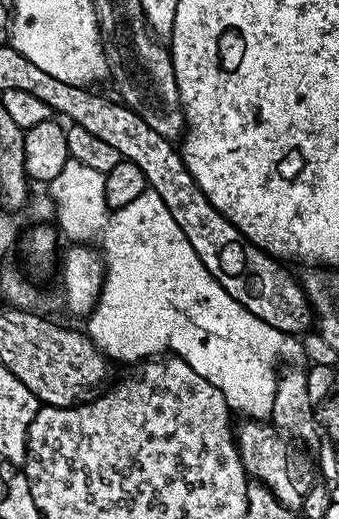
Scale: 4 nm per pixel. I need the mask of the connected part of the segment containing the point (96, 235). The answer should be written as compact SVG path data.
M70 174L59 175L51 182L51 188L54 188L54 190L57 191L57 196L55 195L55 224L59 229L60 235L64 237L64 239L66 236L66 238L69 239L69 242L97 242L93 240L102 239L101 244L99 243L99 252L103 257L105 266L105 281L101 287L101 293L97 299L97 304L93 307L93 311L90 312L87 317L87 323L89 323L87 334L95 342L95 346L99 351L104 352L110 361L116 362L116 360L126 360L129 364L134 363L133 365L136 365L138 362L144 362L150 358L160 357L162 354L175 355L183 362L187 362L187 366L191 366L191 370L195 370L195 374L200 374L202 378L207 378L207 382L211 382L211 386L215 386L220 390L227 398L230 409L232 409L234 413L242 412L242 417L251 420L260 420L262 422L268 421L273 415L273 407L275 406L275 390L277 389L279 369L286 362L297 362L302 359L303 355L300 339L298 339L296 335L286 334L279 330L275 330L275 326L267 326L267 322L263 322L263 318L255 318L255 314L251 314L246 308L239 306L235 302L235 298L231 298L227 294L227 290L223 290L219 286L219 282L215 282L211 278L211 274L205 271L202 264L197 263L195 250L189 248L187 238L179 230L177 223L171 218L171 210L167 210L163 206L161 200L156 198L142 198L135 202L131 202L126 208L118 208L111 211L109 204L105 200L104 175L69 175Z

